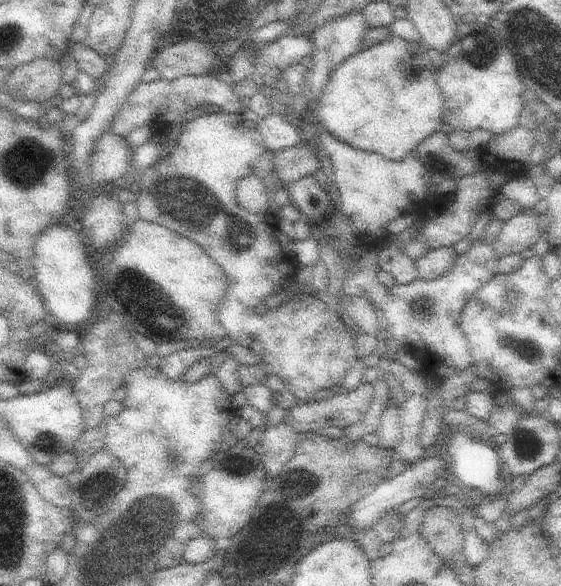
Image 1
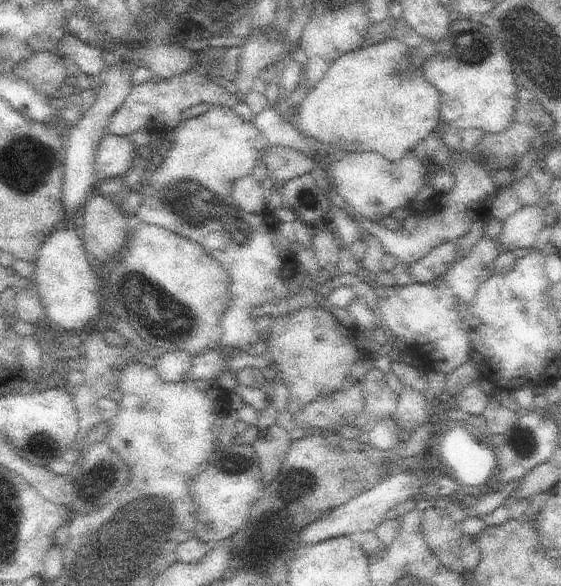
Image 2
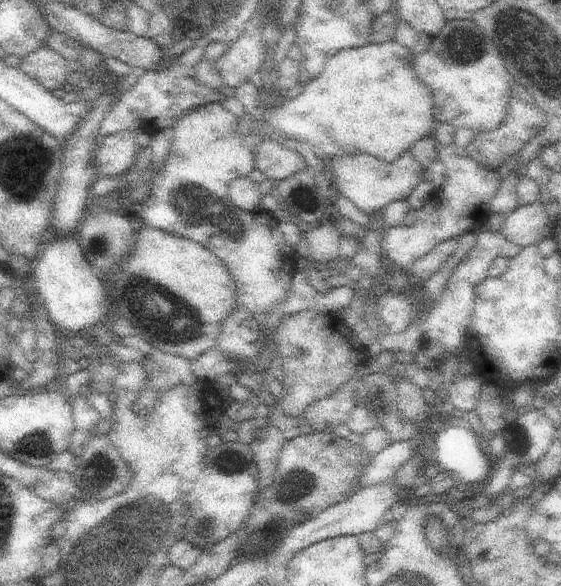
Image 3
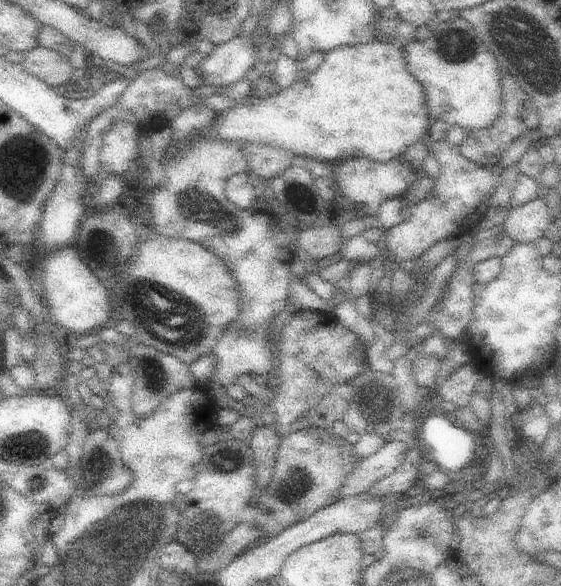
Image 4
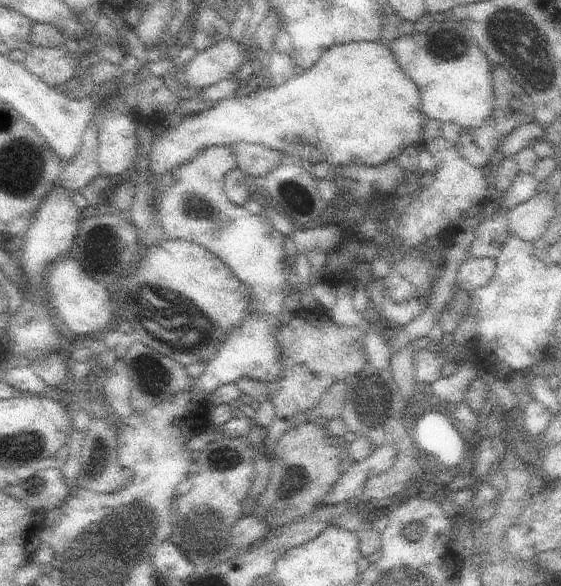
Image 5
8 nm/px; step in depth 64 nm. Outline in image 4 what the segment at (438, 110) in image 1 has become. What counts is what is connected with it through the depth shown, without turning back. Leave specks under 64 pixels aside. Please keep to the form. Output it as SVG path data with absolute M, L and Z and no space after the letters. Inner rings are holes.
M373 40L369 44L333 48L325 54L323 64L313 74L307 74L305 80L297 80L287 90L275 88L275 94L271 96L253 94L245 104L235 102L229 112L217 116L209 136L231 142L245 140L285 148L291 150L303 164L307 160L331 160L333 164L339 164L349 158L371 158L387 164L397 156L403 156L415 142L427 138L429 128L431 114L427 108L427 96L421 82L411 74L403 48L395 42L383 44Z

